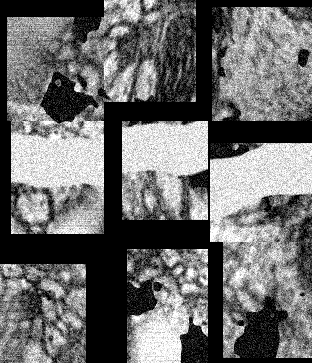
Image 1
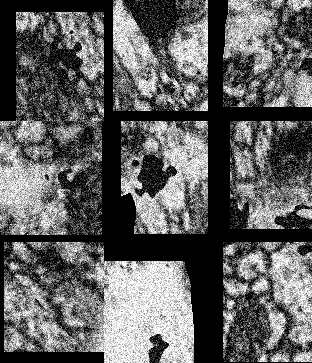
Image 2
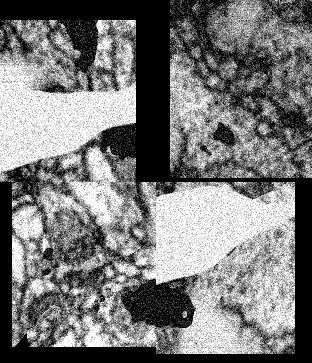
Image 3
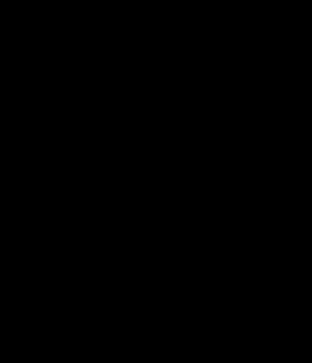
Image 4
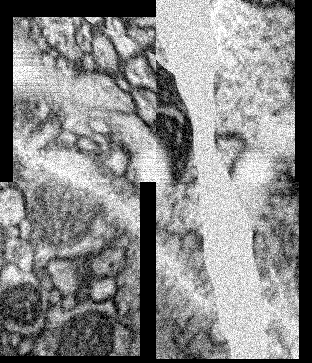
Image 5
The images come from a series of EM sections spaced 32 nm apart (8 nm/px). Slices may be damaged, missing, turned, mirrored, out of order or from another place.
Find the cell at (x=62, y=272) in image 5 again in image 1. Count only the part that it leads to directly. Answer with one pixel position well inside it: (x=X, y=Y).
(x=71, y=319)

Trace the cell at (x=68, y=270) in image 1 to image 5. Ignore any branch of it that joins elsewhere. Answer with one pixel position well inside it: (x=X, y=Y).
(x=60, y=223)

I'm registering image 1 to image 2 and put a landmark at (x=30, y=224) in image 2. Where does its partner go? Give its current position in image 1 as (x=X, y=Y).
(x=262, y=259)

